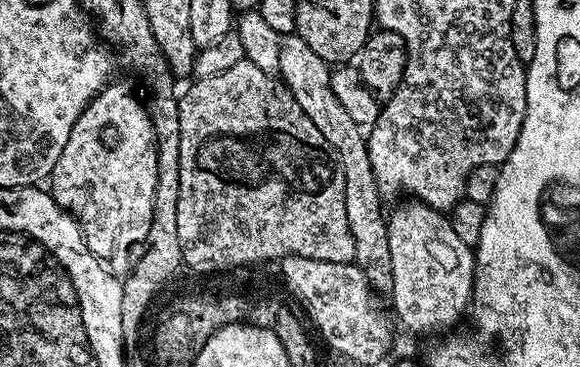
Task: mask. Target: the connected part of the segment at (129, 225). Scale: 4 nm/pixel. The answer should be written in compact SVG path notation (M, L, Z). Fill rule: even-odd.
M109 83L84 108L74 123L74 131L70 131L70 139L62 145L62 155L58 155L58 163L50 178L52 198L80 222L88 250L113 273L124 275L130 269L128 252L143 243L150 231L154 187L158 187L158 151L156 128L152 125L147 104L132 94L130 86Z

